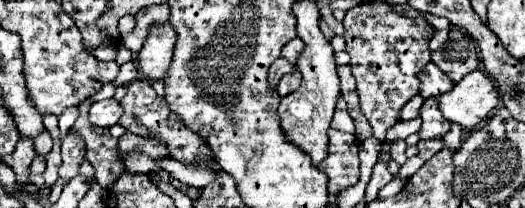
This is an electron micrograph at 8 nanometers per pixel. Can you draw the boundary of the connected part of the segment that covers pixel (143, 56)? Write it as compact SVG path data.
M168 22L152 26L144 42L144 48L138 54L140 70L150 80L164 80L164 76L168 74L168 68L172 64L174 42L176 42L176 32Z

